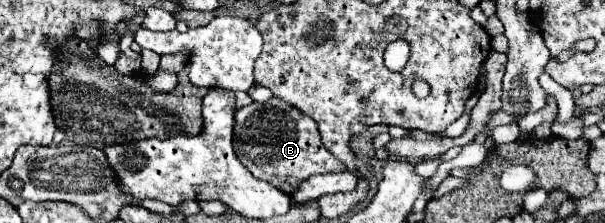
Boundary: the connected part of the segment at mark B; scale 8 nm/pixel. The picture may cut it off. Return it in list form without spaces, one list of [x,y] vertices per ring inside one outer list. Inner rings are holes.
[[[276,97],[266,103],[252,103],[236,111],[234,151],[242,165],[256,179],[272,183],[286,195],[292,195],[292,191],[296,191],[304,179],[316,173],[344,170],[344,163],[338,163],[338,159],[322,145],[316,121]]]

